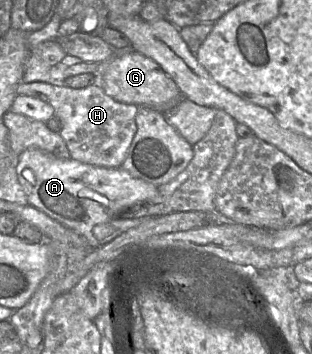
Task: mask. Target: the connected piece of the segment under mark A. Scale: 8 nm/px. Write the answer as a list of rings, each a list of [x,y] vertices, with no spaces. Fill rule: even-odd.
[[[38,148],[26,149],[18,156],[17,178],[28,205],[83,235],[90,248],[119,236],[118,230],[110,225],[113,218],[158,195],[157,186],[133,177],[121,167],[97,167],[72,158],[61,159]]]

